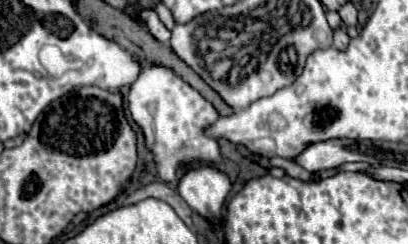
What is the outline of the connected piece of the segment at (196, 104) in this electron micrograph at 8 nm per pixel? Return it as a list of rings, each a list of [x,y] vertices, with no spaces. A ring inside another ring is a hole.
[[[143,64],[141,76],[131,86],[127,100],[129,114],[141,126],[147,140],[147,148],[155,156],[157,172],[163,182],[173,182],[179,166],[189,166],[193,162],[215,164],[221,160],[217,140],[203,136],[203,128],[217,120],[217,110],[173,70]]]

